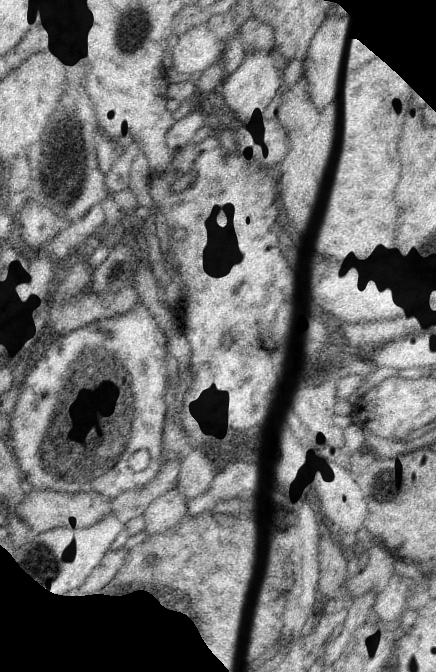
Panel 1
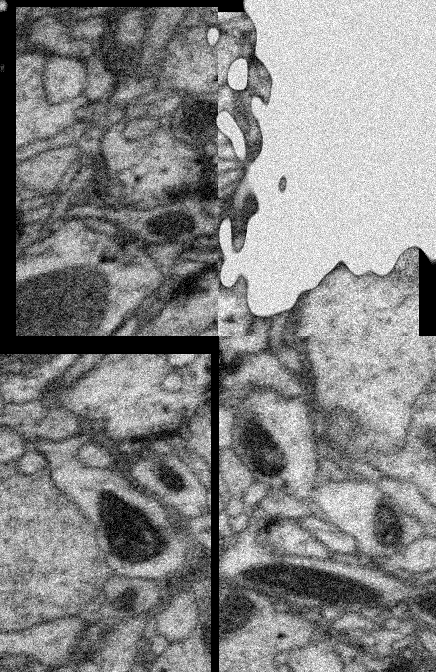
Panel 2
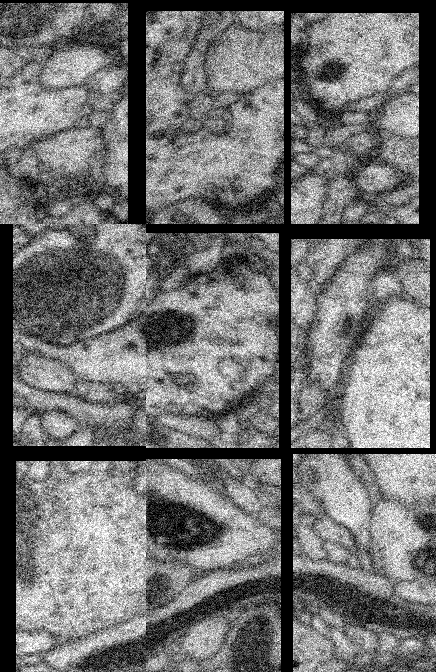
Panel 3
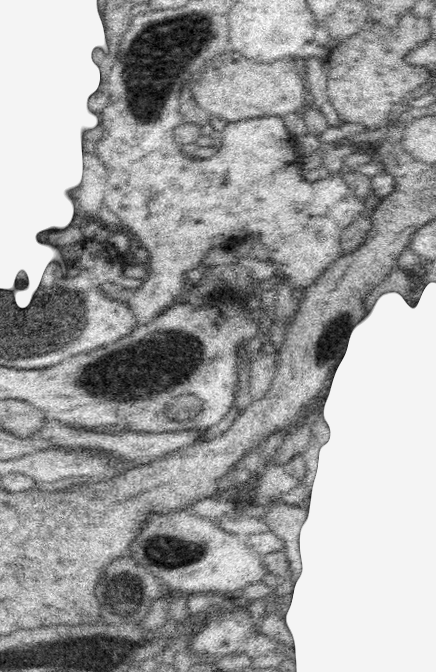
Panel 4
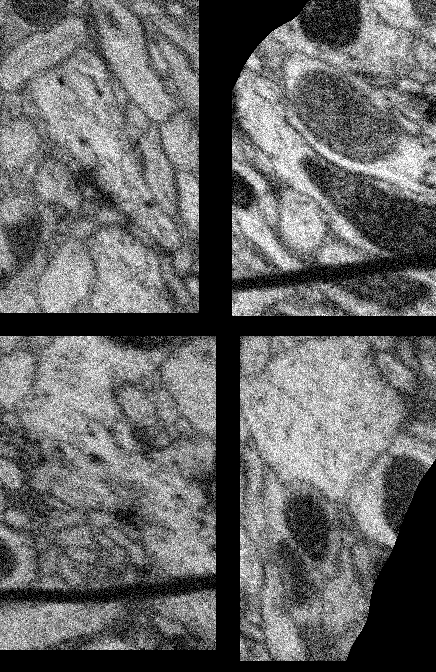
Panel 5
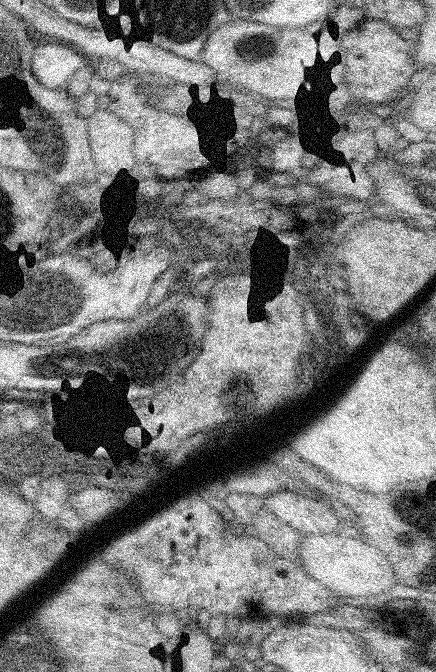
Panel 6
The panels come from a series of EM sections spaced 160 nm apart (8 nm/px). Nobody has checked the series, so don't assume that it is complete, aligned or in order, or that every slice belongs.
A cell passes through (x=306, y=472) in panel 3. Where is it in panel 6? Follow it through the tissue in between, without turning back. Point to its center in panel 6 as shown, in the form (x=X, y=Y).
(x=304, y=515)

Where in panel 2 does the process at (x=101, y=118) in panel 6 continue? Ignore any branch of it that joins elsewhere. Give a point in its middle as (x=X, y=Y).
(x=43, y=173)

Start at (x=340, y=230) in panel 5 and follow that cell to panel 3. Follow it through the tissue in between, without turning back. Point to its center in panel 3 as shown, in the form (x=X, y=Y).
(x=221, y=315)

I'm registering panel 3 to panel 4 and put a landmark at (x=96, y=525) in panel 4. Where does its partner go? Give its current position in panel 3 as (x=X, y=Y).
(x=145, y=517)

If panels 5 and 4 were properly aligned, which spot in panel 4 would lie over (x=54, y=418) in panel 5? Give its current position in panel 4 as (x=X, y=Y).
(x=137, y=200)

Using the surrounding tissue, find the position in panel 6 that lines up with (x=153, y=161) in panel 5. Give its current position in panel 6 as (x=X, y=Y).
(x=285, y=527)

